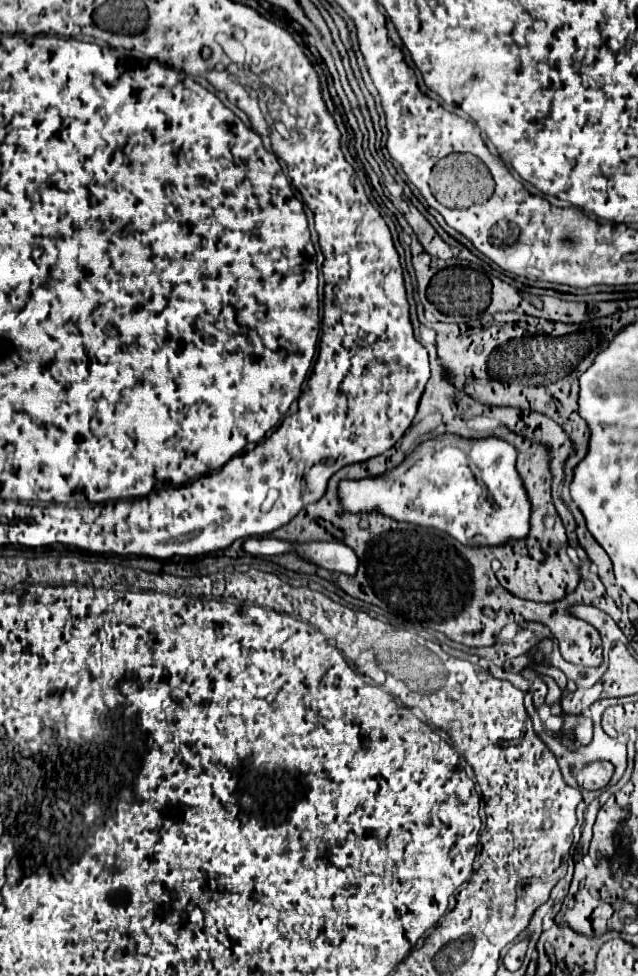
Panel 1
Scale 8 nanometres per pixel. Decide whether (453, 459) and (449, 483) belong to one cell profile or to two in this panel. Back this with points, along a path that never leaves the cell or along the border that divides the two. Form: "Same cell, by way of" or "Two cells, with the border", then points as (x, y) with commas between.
Same cell, by way of (449, 471)

